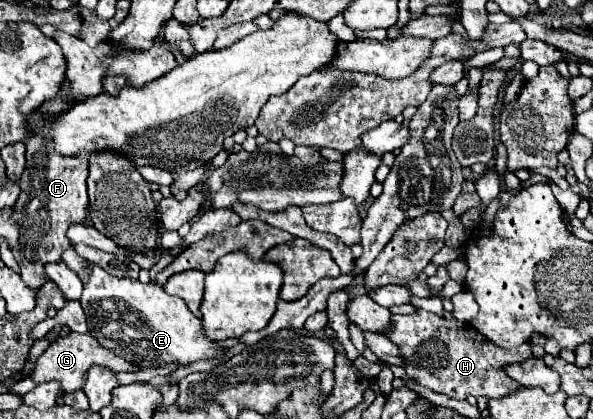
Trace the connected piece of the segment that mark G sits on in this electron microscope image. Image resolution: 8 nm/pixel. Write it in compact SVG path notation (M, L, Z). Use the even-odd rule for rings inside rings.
M67 334L63 338L57 338L35 362L35 368L31 372L31 380L35 384L41 384L41 382L49 382L49 380L55 380L61 384L63 392L75 392L81 388L81 380L85 380L85 372L93 366L101 366L101 368L107 368L111 372L137 372L137 366L125 362L123 358L115 356L111 350L99 346L99 342L91 336L91 334Z

